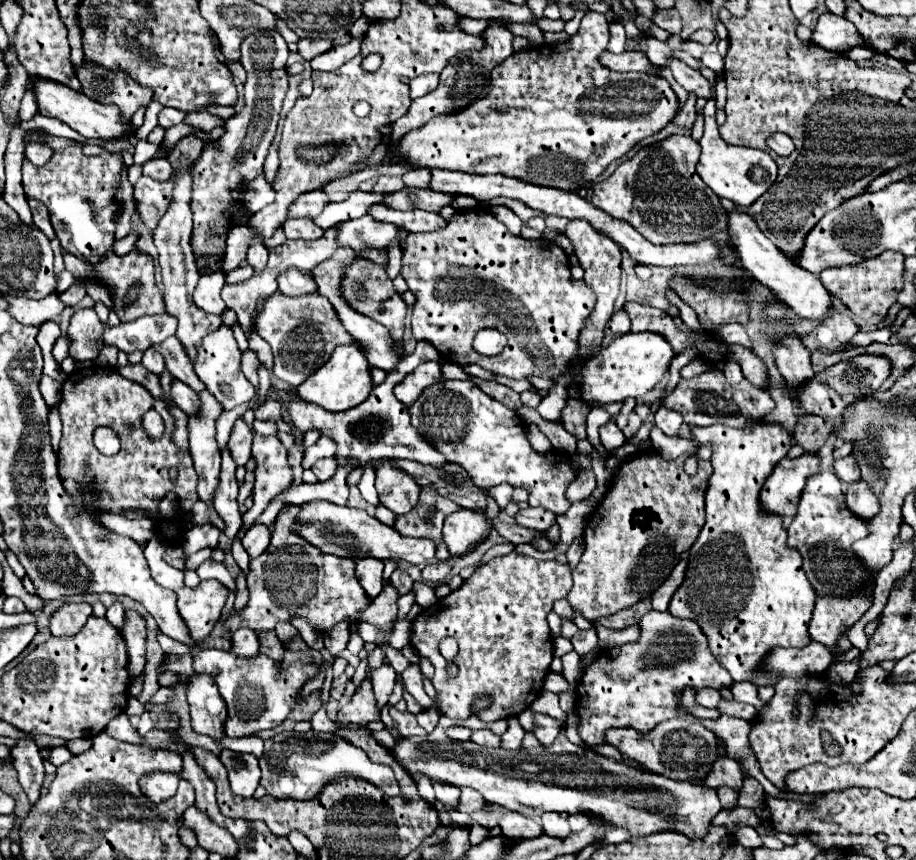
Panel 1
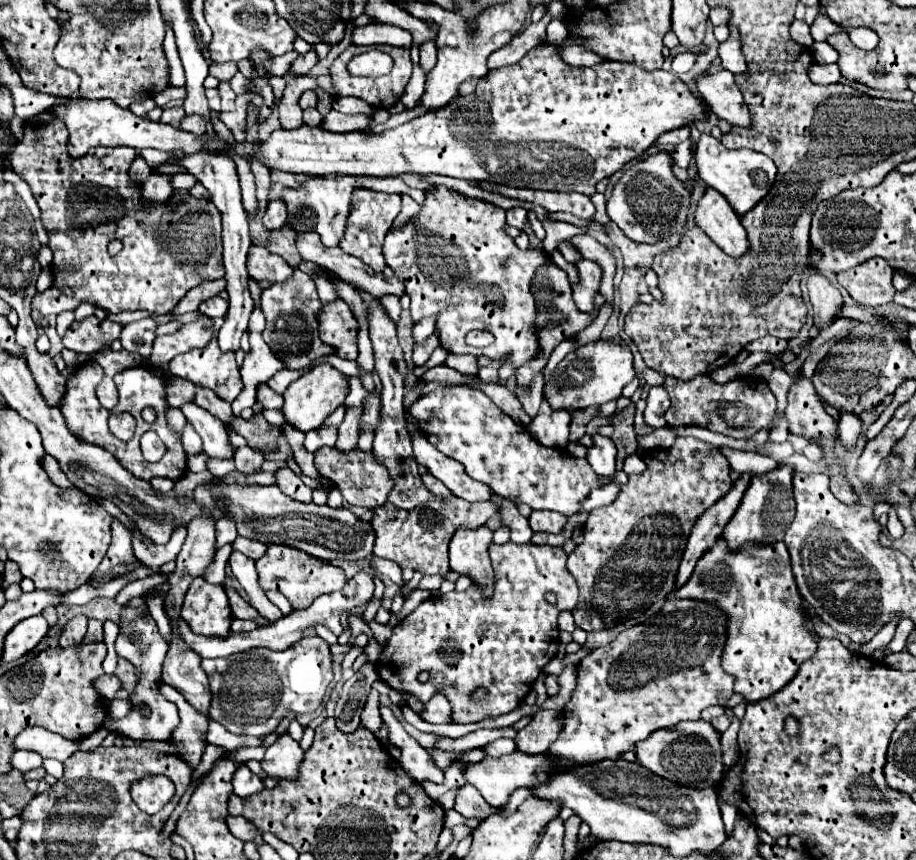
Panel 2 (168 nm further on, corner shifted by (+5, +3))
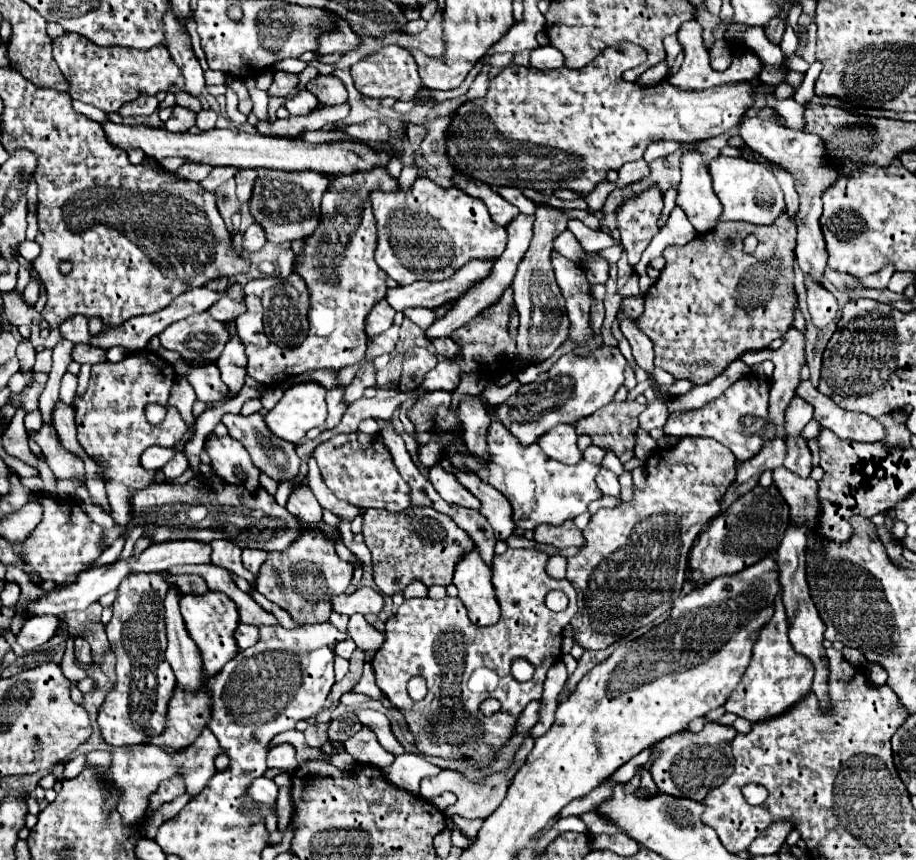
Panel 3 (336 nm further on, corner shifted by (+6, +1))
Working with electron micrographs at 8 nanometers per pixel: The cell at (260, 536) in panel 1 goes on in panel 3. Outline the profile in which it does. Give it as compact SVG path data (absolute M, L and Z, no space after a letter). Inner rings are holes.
M243 549L243 565L253 573L257 575L261 565L265 563L267 559L267 553L265 551L257 551L257 549Z

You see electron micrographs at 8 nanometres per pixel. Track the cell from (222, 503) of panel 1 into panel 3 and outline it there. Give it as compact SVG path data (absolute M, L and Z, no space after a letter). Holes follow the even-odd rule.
M217 539L217 541L211 541L211 549L213 549L211 551L211 563L213 565L225 567L248 582L256 580L253 574L243 567L241 549L237 545L233 545L225 539Z

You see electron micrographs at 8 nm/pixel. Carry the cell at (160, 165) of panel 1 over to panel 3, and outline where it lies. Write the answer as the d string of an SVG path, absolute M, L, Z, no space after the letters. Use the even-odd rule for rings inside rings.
M215 167L199 185L201 185L201 189L213 193L221 183L225 183L227 179L231 179L235 173L237 173L235 167Z

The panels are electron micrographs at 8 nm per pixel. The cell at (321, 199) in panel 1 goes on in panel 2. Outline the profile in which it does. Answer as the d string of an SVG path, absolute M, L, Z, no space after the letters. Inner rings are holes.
M270 201L266 207L266 213L262 217L262 225L264 225L264 229L274 231L286 223L286 217L288 217L286 205L282 205L282 201Z

